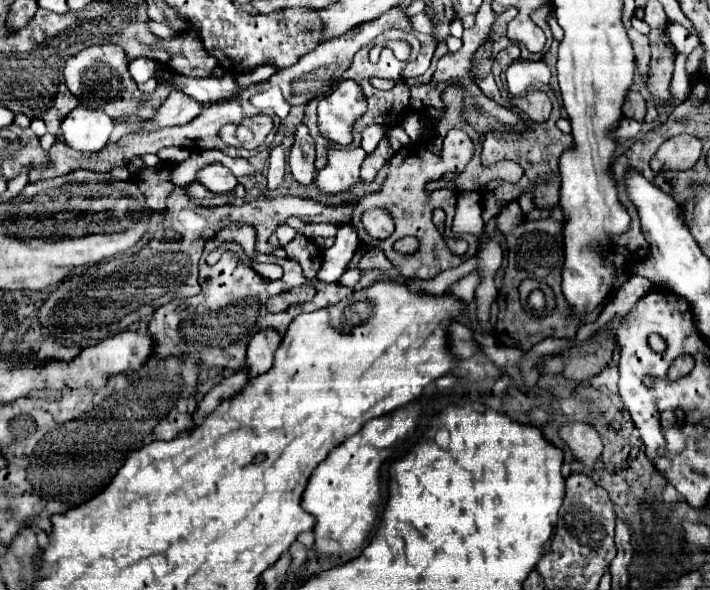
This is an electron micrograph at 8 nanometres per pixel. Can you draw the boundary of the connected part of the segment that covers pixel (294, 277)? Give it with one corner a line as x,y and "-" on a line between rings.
299,263
293,266
282,266
284,273
282,276
283,290
290,290
294,287
299,287
306,284
309,280
304,276
301,266

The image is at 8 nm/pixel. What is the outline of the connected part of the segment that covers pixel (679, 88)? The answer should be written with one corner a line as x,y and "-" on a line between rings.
677,54
675,72
673,72
673,94
677,100
687,100
687,96
691,92
691,86
689,86
687,74
685,74
685,60
687,60
685,54

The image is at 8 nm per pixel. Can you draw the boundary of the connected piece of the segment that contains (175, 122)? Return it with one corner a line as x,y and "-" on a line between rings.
171,92
167,100
161,104
161,108
151,116
151,118
141,118
139,114
129,114
121,116
119,124
131,126
133,132
151,132
159,130
165,126
181,126
191,122
195,116
199,116
203,110
203,104
181,94
181,92

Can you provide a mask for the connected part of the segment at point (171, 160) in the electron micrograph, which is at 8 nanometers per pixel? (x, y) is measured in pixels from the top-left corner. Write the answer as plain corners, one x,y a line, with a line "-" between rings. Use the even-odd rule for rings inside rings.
167,147
159,151
157,156
160,158
162,163
169,164
171,166
177,165
183,160
186,160
190,156
190,151
186,148
179,147

